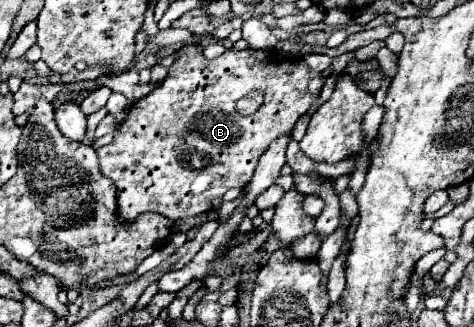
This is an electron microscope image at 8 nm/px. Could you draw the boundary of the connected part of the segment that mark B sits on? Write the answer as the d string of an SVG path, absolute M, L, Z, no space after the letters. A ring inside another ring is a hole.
M195 41L185 43L177 51L177 59L173 61L165 81L149 95L133 103L113 141L96 150L99 171L109 177L117 187L117 205L121 211L121 221L131 223L147 211L159 213L171 221L179 221L185 217L195 217L199 213L219 209L221 199L229 189L243 189L251 181L255 165L269 147L269 143L293 129L297 119L309 111L313 99L321 93L323 85L323 73L311 71L301 59L283 57L281 53L271 49L227 49L223 55L209 61L203 57L203 51ZM253 89L265 91L265 101L257 113L243 117L235 111L235 103L241 95L247 95Z

